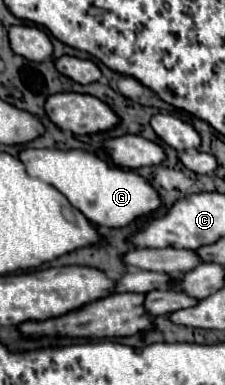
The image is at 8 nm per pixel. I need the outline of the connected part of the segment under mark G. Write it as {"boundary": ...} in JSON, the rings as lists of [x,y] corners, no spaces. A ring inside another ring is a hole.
{"boundary":[[[27,148],[19,154],[29,176],[57,188],[67,200],[77,206],[85,218],[95,226],[125,228],[135,218],[149,216],[161,208],[159,192],[137,172],[117,168],[93,152],[85,150],[51,150],[51,148]]]}

